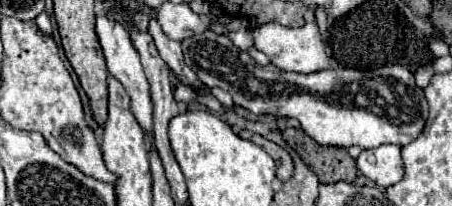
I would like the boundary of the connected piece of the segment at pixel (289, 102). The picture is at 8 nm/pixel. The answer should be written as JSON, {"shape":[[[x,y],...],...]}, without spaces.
{"shape":[[[210,27],[204,33],[196,33],[194,37],[184,39],[182,51],[184,51],[184,61],[188,63],[188,67],[192,67],[192,71],[196,71],[196,75],[200,75],[204,83],[208,83],[208,87],[220,87],[228,91],[236,105],[250,109],[252,113],[296,117],[302,129],[320,145],[334,145],[344,149],[358,145],[362,149],[372,149],[386,143],[394,143],[404,147],[422,133],[428,119],[428,101],[424,97],[424,89],[414,83],[414,75],[402,65],[384,65],[374,71],[338,67],[338,69],[326,69],[326,71],[316,71],[308,75],[286,73],[274,67],[272,63],[264,67],[256,65],[254,59],[246,51],[240,51],[226,33],[218,35]]]}

